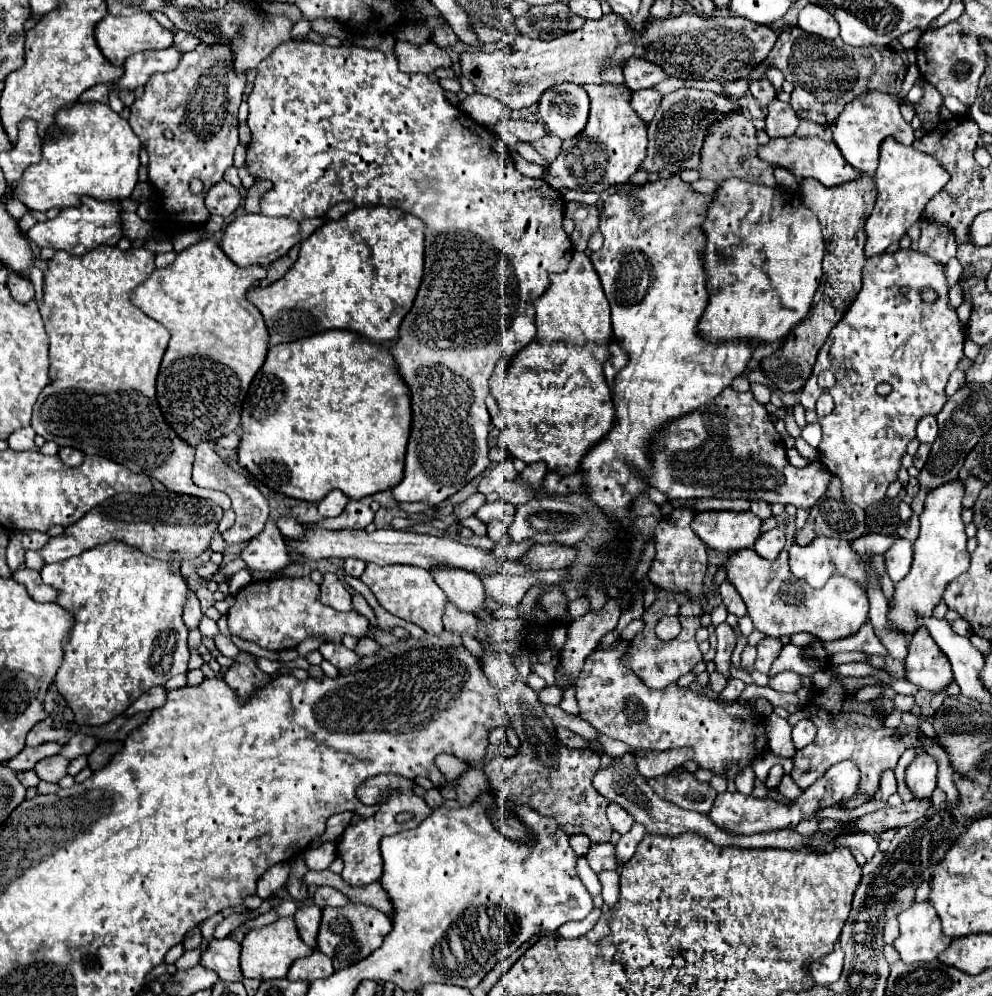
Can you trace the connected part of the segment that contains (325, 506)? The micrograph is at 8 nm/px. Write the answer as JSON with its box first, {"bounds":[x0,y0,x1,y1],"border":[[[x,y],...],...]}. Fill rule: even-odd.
{"bounds":[318,491,348,517],"border":[[[330,491],[320,503],[318,503],[318,513],[322,517],[336,517],[344,511],[344,507],[348,505],[348,497],[342,493],[342,491]]]}

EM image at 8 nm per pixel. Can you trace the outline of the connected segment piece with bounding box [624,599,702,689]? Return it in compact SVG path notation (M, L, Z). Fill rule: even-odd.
M656 599L654 605L644 611L644 631L638 633L634 639L632 639L632 647L630 647L630 653L628 657L624 659L626 663L632 665L634 673L652 689L662 689L662 687L668 687L668 683L674 683L678 677L690 673L694 669L696 663L702 661L702 653L698 649L698 643L694 639L696 631L700 629L700 619L698 617L682 617L678 613L678 603L674 599ZM664 615L676 615L680 619L680 625L682 625L682 631L680 635L674 639L674 641L660 641L654 633L654 627L656 623L664 617Z

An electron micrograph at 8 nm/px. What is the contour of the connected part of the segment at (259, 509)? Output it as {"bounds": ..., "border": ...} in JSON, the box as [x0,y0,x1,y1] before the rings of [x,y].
{"bounds":[192,443,268,543],"border":[[[200,443],[196,447],[196,459],[194,459],[194,471],[192,471],[192,481],[198,487],[206,487],[206,489],[216,489],[216,491],[224,491],[230,499],[232,499],[232,509],[236,513],[236,521],[234,525],[222,533],[222,539],[226,543],[244,543],[250,541],[252,537],[256,537],[262,529],[264,523],[268,519],[268,501],[266,497],[260,493],[260,489],[256,485],[252,485],[244,475],[232,471],[232,467],[222,461],[214,449],[210,447],[210,443]]]}

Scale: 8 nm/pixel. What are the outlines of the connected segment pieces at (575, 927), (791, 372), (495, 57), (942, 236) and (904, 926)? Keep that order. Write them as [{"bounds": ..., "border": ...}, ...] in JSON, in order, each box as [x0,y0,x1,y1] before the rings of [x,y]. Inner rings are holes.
[{"bounds":[558,909,602,937],"border":[[[592,909],[590,915],[588,915],[584,921],[580,921],[580,923],[566,923],[564,927],[560,927],[560,929],[558,929],[558,935],[560,935],[560,937],[580,937],[580,935],[588,933],[588,931],[598,923],[600,915],[602,915],[600,909]]]},{"bounds":[762,175,876,391],"border":[[[862,175],[854,181],[836,185],[836,187],[824,187],[816,179],[804,179],[800,183],[800,199],[802,203],[814,211],[814,215],[820,221],[824,243],[826,243],[826,255],[824,255],[824,291],[818,303],[814,303],[808,321],[802,321],[792,329],[792,333],[786,337],[782,347],[768,359],[762,361],[762,371],[776,383],[780,391],[800,391],[804,383],[808,381],[816,355],[822,349],[822,345],[828,339],[830,329],[844,317],[846,309],[852,305],[856,293],[862,285],[862,267],[866,263],[864,245],[866,245],[866,231],[864,223],[868,215],[872,213],[874,201],[876,201],[876,183],[872,177]]]},{"bounds":[462,13,778,109],"border":[[[616,13],[602,15],[598,21],[586,21],[582,29],[552,39],[540,41],[520,35],[520,39],[506,49],[492,53],[462,53],[462,75],[472,81],[478,93],[498,99],[510,109],[526,109],[538,103],[540,95],[558,83],[570,81],[586,83],[624,83],[622,65],[634,53],[646,53],[652,63],[664,67],[666,75],[694,81],[736,81],[746,79],[774,47],[778,35],[768,25],[756,25],[742,17],[700,17],[696,13],[682,13],[660,21],[648,21],[644,33],[632,31]]]},{"bounds":[918,223,956,263],"border":[[[922,223],[922,235],[918,241],[918,251],[936,259],[938,263],[948,263],[956,255],[956,239],[952,233],[938,233],[932,223]]]},{"bounds":[894,901,952,963],"border":[[[928,901],[914,903],[898,915],[900,935],[894,941],[894,949],[904,963],[934,961],[952,939],[940,929],[940,919]]]}]

